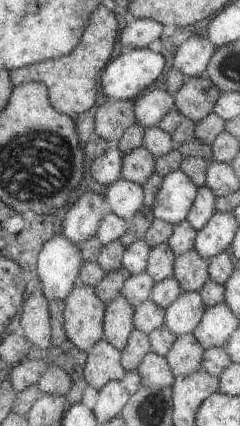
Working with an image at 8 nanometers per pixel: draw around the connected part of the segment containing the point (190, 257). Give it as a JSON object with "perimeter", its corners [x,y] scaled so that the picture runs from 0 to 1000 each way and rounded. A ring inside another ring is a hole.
{"perimeter":[[[804,585],[775,589],[721,610],[713,650],[742,664],[754,685],[825,685],[863,660],[863,610]]]}

